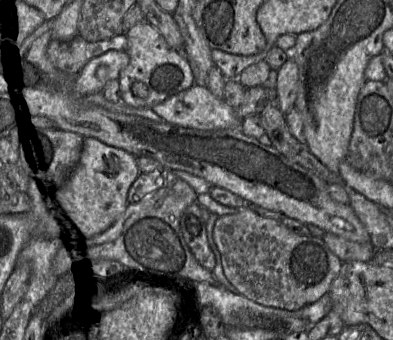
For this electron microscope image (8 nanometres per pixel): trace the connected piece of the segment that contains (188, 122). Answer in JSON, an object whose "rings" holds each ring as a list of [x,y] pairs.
{"rings":[[[197,84],[154,105],[152,109],[170,124],[198,130],[240,128],[236,109]]]}

